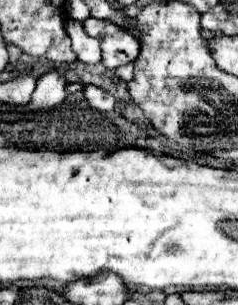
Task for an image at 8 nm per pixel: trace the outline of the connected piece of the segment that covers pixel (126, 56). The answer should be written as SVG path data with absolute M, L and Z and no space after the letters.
M89 17L85 23L85 33L89 37L99 39L101 43L101 63L107 69L117 69L123 63L131 63L139 55L139 41L127 33L123 27L111 23L111 21L101 21Z

